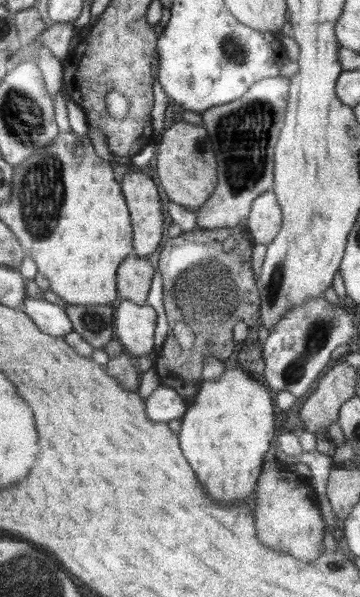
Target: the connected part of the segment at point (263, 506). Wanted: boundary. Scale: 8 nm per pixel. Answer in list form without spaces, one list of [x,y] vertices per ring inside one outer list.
[[[277,460],[262,463],[256,480],[252,516],[255,518],[257,538],[263,546],[293,556],[301,562],[313,562],[318,558],[323,546],[326,524],[318,512],[317,497],[306,478],[295,476],[287,466]]]

